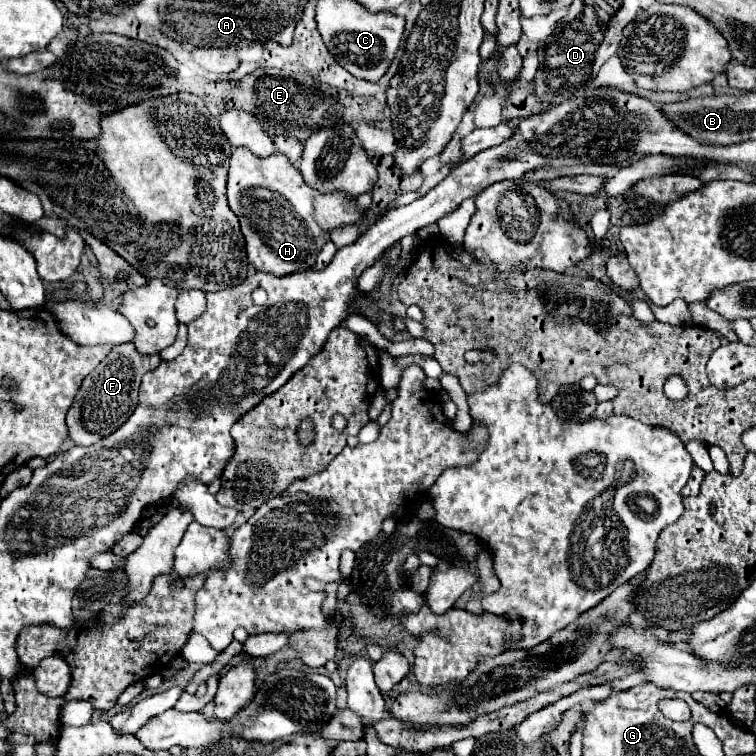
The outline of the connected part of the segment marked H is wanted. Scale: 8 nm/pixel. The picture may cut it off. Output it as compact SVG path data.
M234 148L228 172L228 202L240 220L246 240L248 262L274 276L288 276L308 270L316 264L316 256L330 240L334 228L356 224L364 218L356 198L346 192L322 194L304 184L300 170L280 152L268 158L254 156L248 148Z

